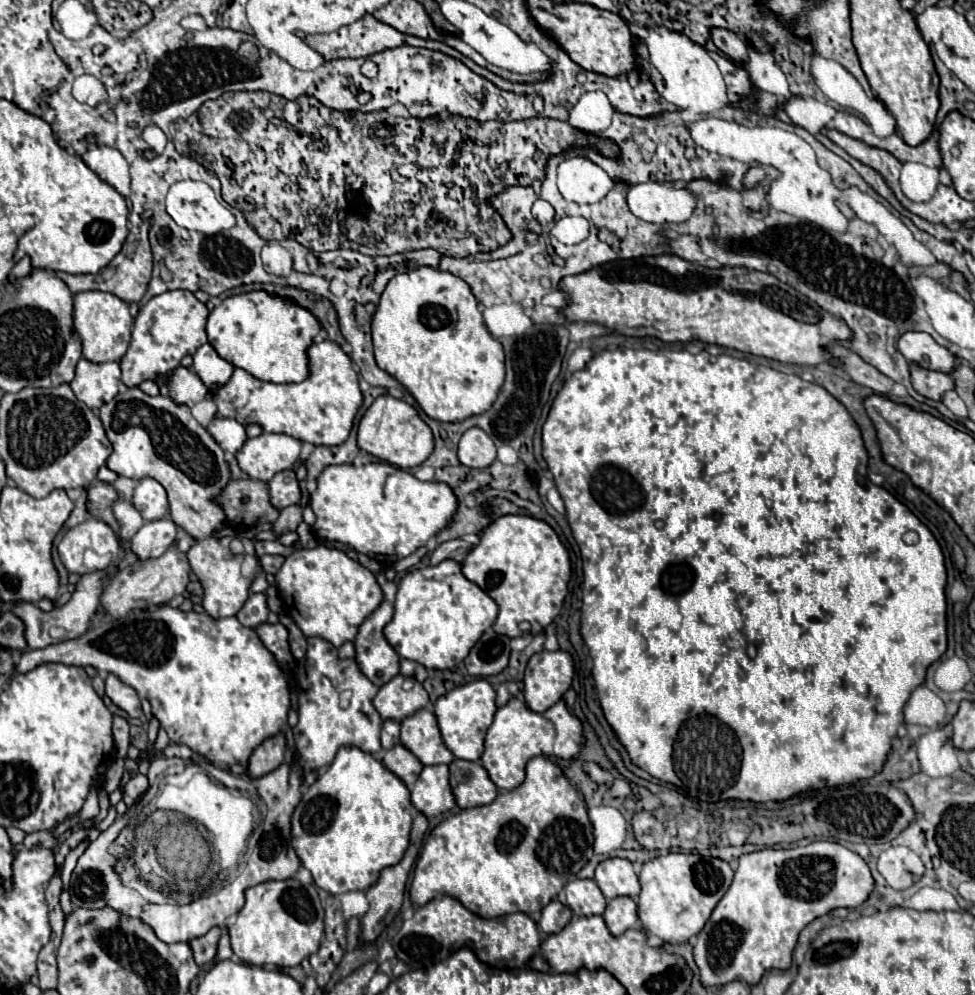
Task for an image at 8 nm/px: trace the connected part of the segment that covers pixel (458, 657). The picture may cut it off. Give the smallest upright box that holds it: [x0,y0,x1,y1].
[383,561,497,669]

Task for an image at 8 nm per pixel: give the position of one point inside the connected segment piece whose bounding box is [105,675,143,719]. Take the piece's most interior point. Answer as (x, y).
(122, 695)

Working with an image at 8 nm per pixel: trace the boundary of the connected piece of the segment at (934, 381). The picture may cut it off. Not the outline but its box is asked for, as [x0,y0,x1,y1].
[911,365,955,401]

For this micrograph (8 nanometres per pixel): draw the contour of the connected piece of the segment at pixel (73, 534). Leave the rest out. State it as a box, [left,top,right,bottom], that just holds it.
[59,519,119,575]

